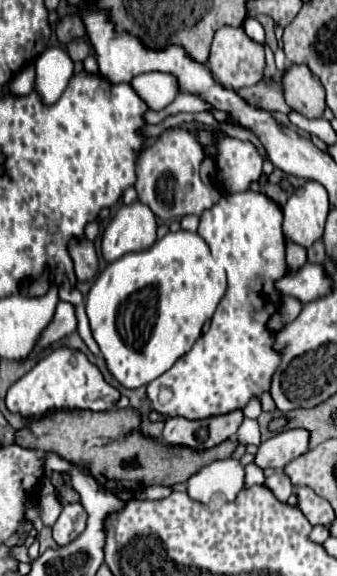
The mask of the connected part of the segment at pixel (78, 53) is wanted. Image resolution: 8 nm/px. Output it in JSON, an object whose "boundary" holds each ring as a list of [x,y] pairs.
{"boundary":[[[83,38],[71,40],[65,48],[67,48],[67,54],[69,54],[73,60],[85,60],[85,58],[91,54],[89,44],[87,44],[87,40],[83,40]]]}

